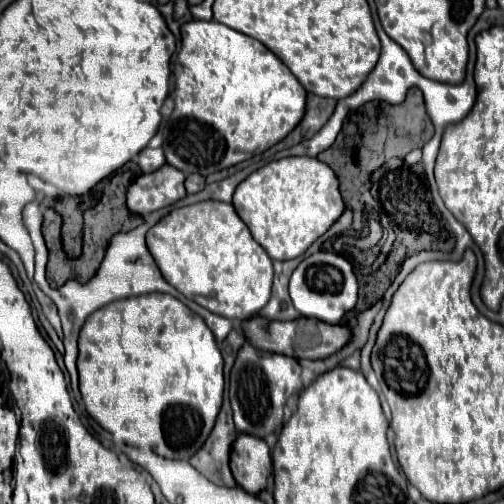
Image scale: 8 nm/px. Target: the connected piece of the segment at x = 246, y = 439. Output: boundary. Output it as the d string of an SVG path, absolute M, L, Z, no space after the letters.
M237 436L237 442L231 450L231 470L237 484L257 496L267 488L267 478L273 474L273 462L269 454L269 446L261 438L253 436Z

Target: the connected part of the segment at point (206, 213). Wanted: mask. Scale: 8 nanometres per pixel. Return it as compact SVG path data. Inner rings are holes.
M201 202L185 208L177 208L167 214L161 222L157 222L147 232L147 246L163 274L163 278L177 288L185 298L197 302L213 314L219 314L229 320L249 320L255 316L271 298L271 282L273 282L273 264L269 254L255 242L245 222L237 216L233 204L225 202Z

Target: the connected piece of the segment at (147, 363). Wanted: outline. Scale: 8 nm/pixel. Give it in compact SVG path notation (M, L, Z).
M143 294L143 296L133 296L133 298L125 298L125 300L115 300L99 310L95 310L79 336L79 360L77 360L77 368L79 368L79 390L85 402L85 408L89 412L89 416L107 432L111 432L117 440L123 440L125 444L137 446L137 448L147 448L153 450L157 456L163 458L171 458L171 460L189 460L193 456L193 452L197 452L197 448L201 448L201 444L205 444L205 440L209 438L209 432L213 430L213 424L217 420L217 414L221 410L223 404L223 388L225 388L225 380L223 380L223 356L219 352L219 346L215 342L213 332L207 328L205 320L195 314L193 310L189 310L181 300L173 298L171 294Z

